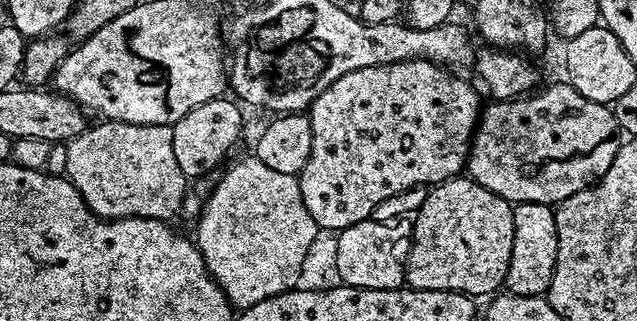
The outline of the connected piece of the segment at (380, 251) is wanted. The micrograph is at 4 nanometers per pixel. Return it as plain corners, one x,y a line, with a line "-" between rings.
370,217
339,231
337,270
343,285
366,288
370,292
401,289
405,285
408,250
412,247
412,224
411,217
397,218
395,222
376,222

